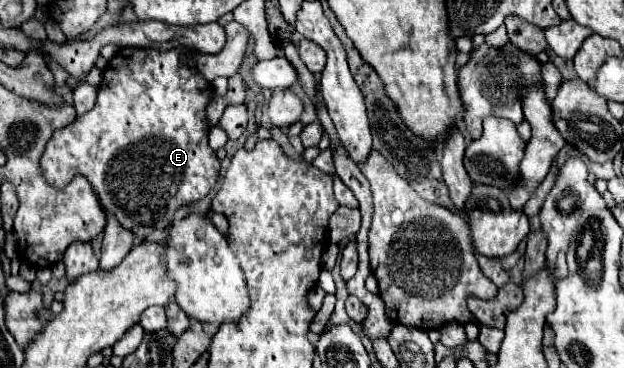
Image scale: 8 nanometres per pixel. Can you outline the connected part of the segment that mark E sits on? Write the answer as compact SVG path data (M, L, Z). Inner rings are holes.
M119 49L103 69L95 107L83 117L77 117L71 125L55 131L41 159L41 169L47 181L55 187L65 187L76 175L87 177L103 205L103 211L115 215L117 221L141 241L155 229L171 225L179 207L207 197L219 179L221 163L207 143L209 127L205 115L215 91L191 61L185 61L187 53L193 53L193 49Z

